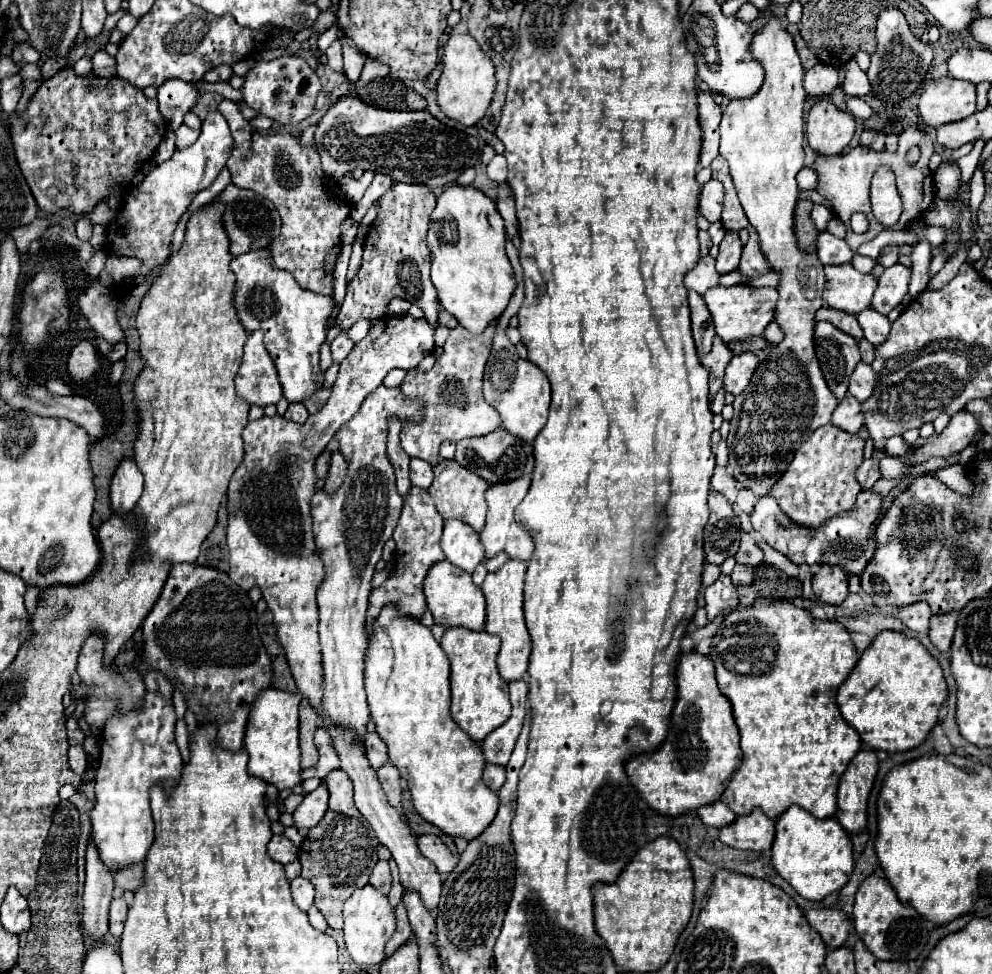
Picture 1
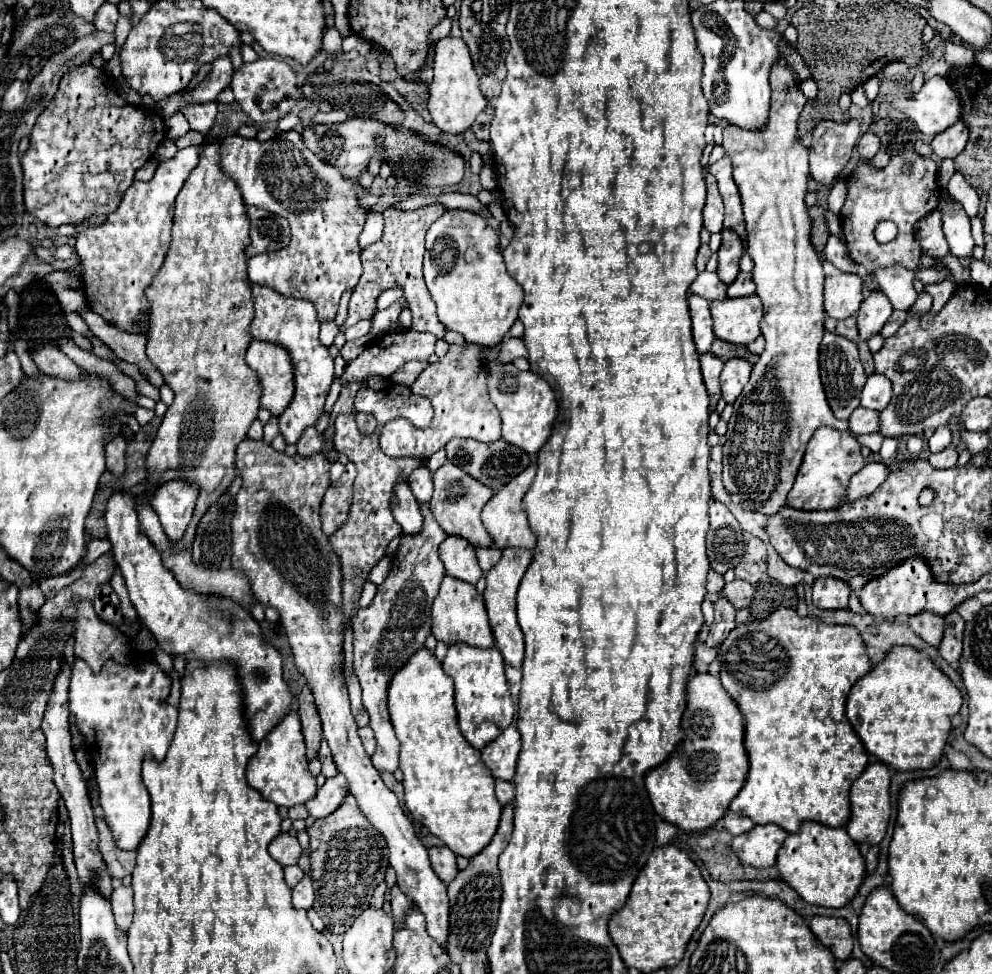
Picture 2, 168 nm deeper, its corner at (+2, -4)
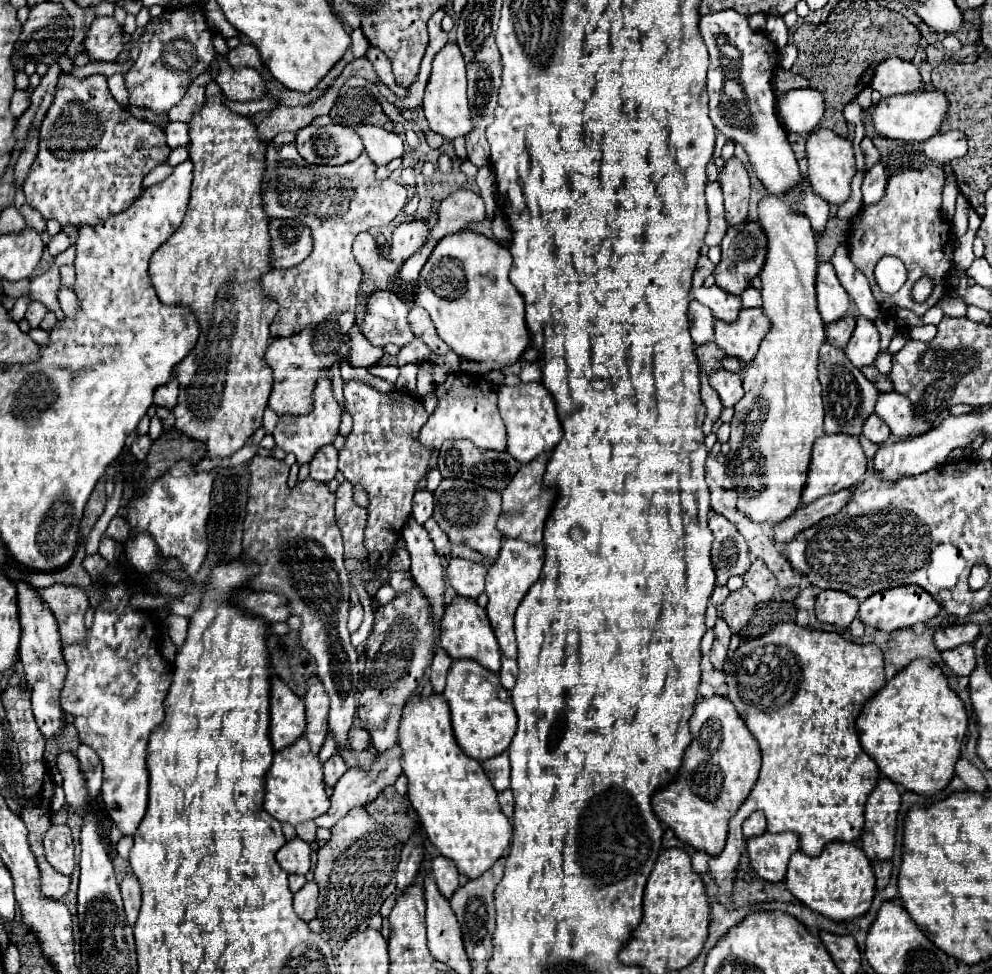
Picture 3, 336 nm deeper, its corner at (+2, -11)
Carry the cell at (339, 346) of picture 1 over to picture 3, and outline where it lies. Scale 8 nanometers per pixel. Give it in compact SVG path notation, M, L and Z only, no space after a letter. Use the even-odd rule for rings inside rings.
M377 290L369 298L361 332L373 346L407 346L413 340L413 332L407 324L407 312L407 304L397 298L397 294Z

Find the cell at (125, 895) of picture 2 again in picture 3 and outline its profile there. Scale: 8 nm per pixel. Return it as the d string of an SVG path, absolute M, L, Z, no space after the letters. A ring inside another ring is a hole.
M125 874L123 882L121 882L121 894L123 894L123 902L125 902L125 914L127 914L127 922L133 926L141 908L141 886L135 874Z

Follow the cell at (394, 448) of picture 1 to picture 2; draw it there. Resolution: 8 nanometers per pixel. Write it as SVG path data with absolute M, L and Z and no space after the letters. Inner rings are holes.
M399 479L393 491L393 517L403 527L403 533L421 531L419 503L405 479Z

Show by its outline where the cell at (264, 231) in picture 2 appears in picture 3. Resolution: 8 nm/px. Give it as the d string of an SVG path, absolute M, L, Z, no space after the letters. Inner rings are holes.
M271 220L271 260L275 268L289 268L303 262L313 250L311 230L303 224L289 224L287 220Z

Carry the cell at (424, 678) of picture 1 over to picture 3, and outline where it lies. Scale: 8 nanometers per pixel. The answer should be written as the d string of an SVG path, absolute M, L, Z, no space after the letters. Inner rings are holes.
M431 694L427 700L421 696L411 698L403 708L403 718L399 724L399 746L403 748L403 774L409 778L409 800L417 810L419 822L423 824L429 842L443 854L453 860L459 874L467 878L479 878L485 870L489 870L497 858L505 856L509 850L513 830L507 816L501 812L497 802L497 790L483 772L481 762L465 756L465 752L457 746L455 736L451 732L451 714L449 704L441 694Z

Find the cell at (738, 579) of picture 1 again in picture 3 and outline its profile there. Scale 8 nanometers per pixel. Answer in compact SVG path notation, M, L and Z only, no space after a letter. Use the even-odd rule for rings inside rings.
M745 586L731 592L727 596L727 600L721 604L721 618L729 624L733 634L739 634L747 626L753 610L755 610L755 604L757 602L753 598L753 592Z

